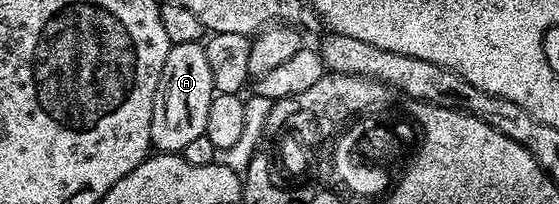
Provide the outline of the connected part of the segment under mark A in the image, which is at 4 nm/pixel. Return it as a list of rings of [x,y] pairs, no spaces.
[[[202,42],[171,45],[160,84],[154,93],[150,145],[158,152],[181,152],[184,144],[206,133],[208,108],[215,96],[212,70]]]

